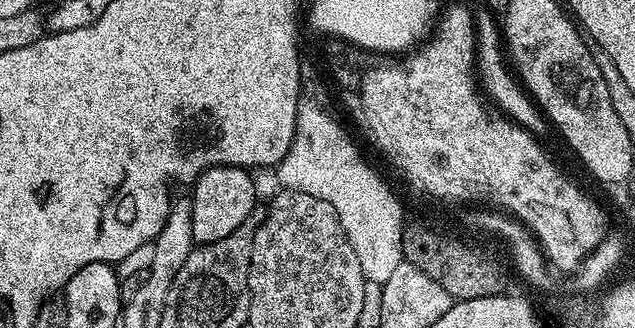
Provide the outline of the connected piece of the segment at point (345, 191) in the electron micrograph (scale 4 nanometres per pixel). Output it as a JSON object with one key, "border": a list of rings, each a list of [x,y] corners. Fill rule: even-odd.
{"border":[[[313,107],[304,108],[300,112],[299,136],[289,145],[289,153],[285,153],[283,160],[277,165],[279,171],[279,187],[293,189],[297,193],[309,193],[309,197],[321,197],[321,201],[329,201],[349,237],[349,245],[357,253],[357,261],[361,264],[361,273],[367,278],[368,284],[381,285],[389,281],[389,277],[396,271],[395,264],[399,257],[400,214],[395,199],[388,195],[382,183],[371,171],[364,167],[356,158],[347,139],[340,134],[339,128],[319,114]]]}

